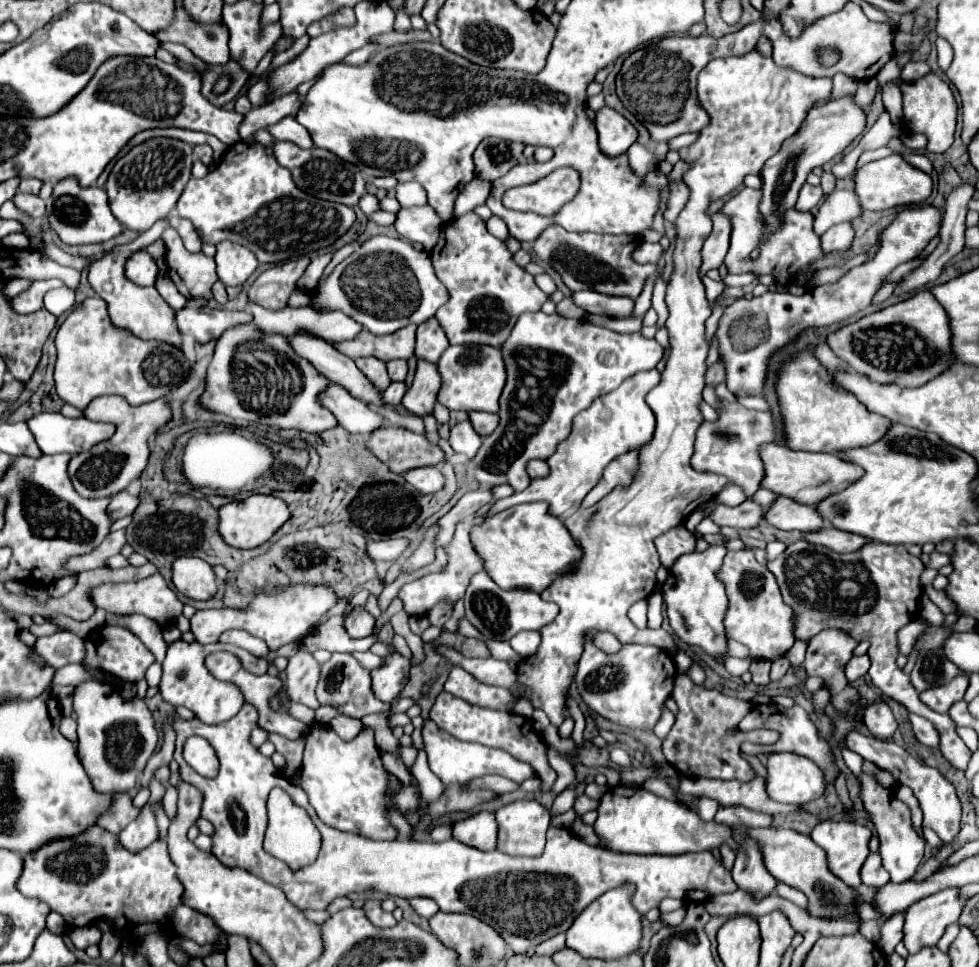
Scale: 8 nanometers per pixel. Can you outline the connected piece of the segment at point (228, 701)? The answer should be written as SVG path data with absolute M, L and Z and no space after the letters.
M176 640L168 646L168 652L166 652L166 660L162 664L164 668L164 676L162 676L162 682L160 682L160 692L162 692L162 698L172 704L172 706L186 706L188 710L192 710L196 714L196 718L200 718L204 724L218 724L218 722L228 722L228 718L236 716L240 712L240 708L244 706L244 696L240 694L240 688L236 684L230 684L230 682L220 682L218 678L214 678L208 668L204 666L204 658L212 652L232 652L234 656L238 656L238 660L242 662L244 669L256 674L262 675L267 672L269 663L264 658L252 656L250 652L238 648L238 646L232 646L232 644L188 644L184 640Z

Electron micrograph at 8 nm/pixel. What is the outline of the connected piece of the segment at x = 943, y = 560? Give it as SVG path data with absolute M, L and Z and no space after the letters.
M934 550L932 554L930 554L930 568L936 568L936 570L940 570L942 566L948 566L950 564L950 556L948 554L944 554L944 552L938 552L938 550Z

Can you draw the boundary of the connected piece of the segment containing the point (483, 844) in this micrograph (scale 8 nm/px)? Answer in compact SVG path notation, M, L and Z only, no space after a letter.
M482 810L454 824L454 838L478 850L496 850L498 826L494 812Z

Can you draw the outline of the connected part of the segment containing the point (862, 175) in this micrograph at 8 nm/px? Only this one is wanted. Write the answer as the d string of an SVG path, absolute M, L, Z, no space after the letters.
M898 154L858 168L854 182L856 182L856 194L860 198L860 204L866 210L888 210L894 206L912 206L912 204L924 202L932 194L930 174L906 164Z

